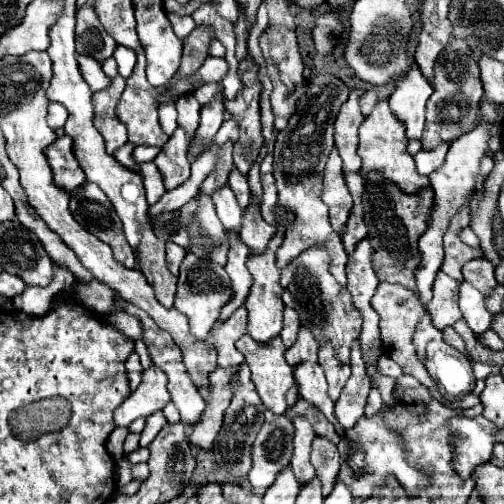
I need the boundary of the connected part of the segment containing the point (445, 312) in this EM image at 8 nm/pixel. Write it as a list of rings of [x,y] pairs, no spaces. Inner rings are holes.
[[[438,271],[434,281],[434,297],[428,305],[428,311],[438,329],[450,327],[462,318],[462,313],[458,309],[458,287],[458,281]]]

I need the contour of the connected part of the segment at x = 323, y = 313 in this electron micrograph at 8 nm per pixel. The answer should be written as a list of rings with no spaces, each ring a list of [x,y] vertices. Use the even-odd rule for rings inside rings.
[[[324,247],[306,249],[290,265],[282,269],[280,277],[280,285],[284,289],[282,299],[288,307],[300,313],[300,325],[308,325],[308,329],[312,329],[316,343],[324,345],[324,341],[328,341],[336,349],[340,361],[348,365],[350,345],[360,335],[362,317],[350,301],[350,291],[340,287],[328,269],[330,269],[330,257]]]

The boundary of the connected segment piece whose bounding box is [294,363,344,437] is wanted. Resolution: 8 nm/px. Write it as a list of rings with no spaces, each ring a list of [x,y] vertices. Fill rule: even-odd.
[[[300,363],[294,369],[294,377],[300,385],[300,397],[316,405],[324,413],[324,417],[336,427],[338,435],[344,437],[344,429],[334,417],[334,401],[328,397],[328,383],[324,377],[324,369],[314,363]]]

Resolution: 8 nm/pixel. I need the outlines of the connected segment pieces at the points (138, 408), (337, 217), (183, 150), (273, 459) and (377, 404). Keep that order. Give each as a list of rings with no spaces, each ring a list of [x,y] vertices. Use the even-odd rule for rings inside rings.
[[[150,367],[142,373],[138,389],[114,411],[116,427],[128,427],[138,417],[148,417],[162,411],[170,401],[166,389],[166,375],[158,367]]]
[[[334,149],[324,169],[322,177],[322,201],[330,207],[330,223],[332,229],[342,235],[346,229],[346,221],[352,209],[352,195],[348,193],[344,173],[342,173],[342,159]]]
[[[182,127],[174,131],[162,153],[154,159],[158,165],[166,189],[176,189],[190,177],[190,157],[188,157],[188,137]]]
[[[266,411],[264,415],[266,423],[256,437],[252,453],[252,471],[248,475],[252,489],[258,491],[266,491],[274,483],[276,475],[290,465],[290,457],[294,451],[294,425],[292,419],[288,419],[288,411],[282,415]]]
[[[372,387],[372,389],[370,389],[370,395],[368,395],[366,415],[364,415],[364,417],[372,417],[372,415],[376,415],[380,409],[382,409],[382,397],[380,397],[378,389],[376,389],[376,387]]]

